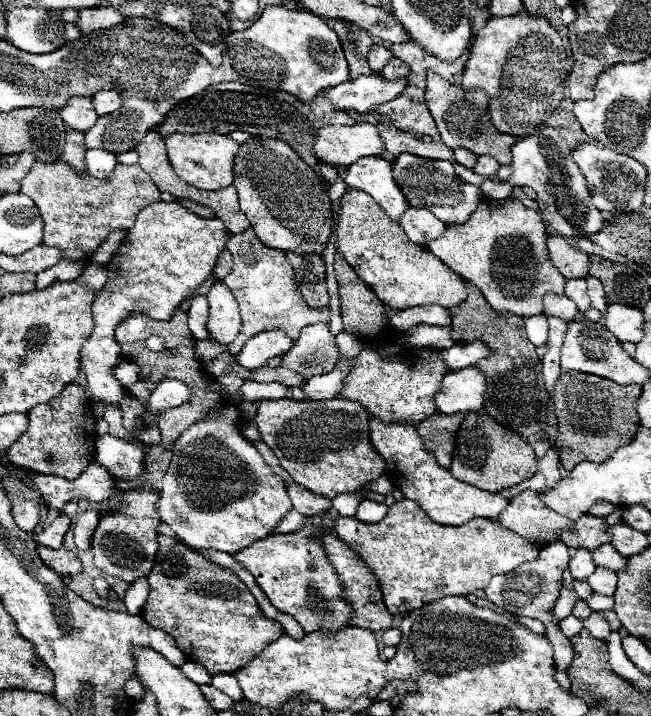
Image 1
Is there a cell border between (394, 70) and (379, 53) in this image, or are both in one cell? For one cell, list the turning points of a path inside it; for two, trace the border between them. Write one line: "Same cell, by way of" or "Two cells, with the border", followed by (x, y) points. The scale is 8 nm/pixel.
Two cells, with the border (379, 74), (382, 71), (382, 68), (385, 67), (385, 65), (387, 65), (387, 63), (389, 63), (389, 61), (391, 61), (391, 59), (394, 56)

